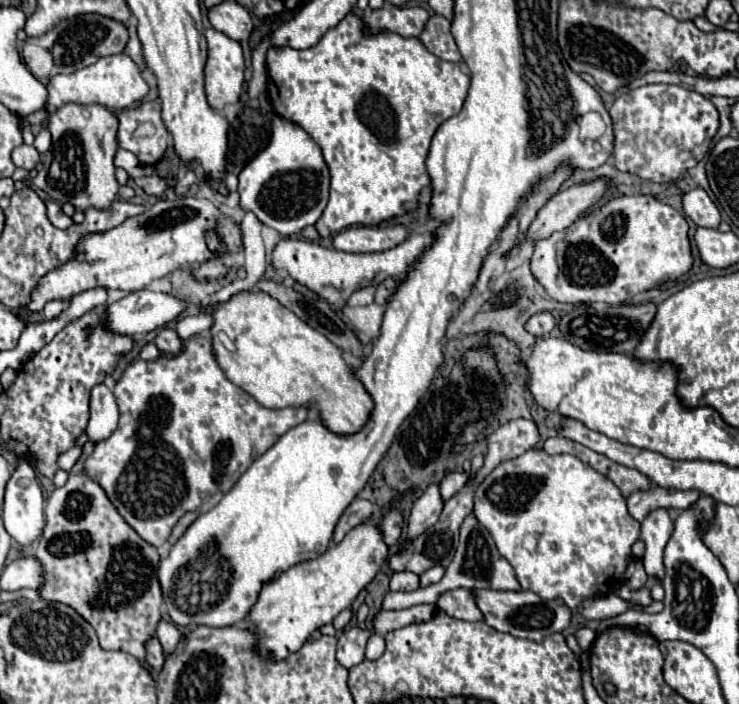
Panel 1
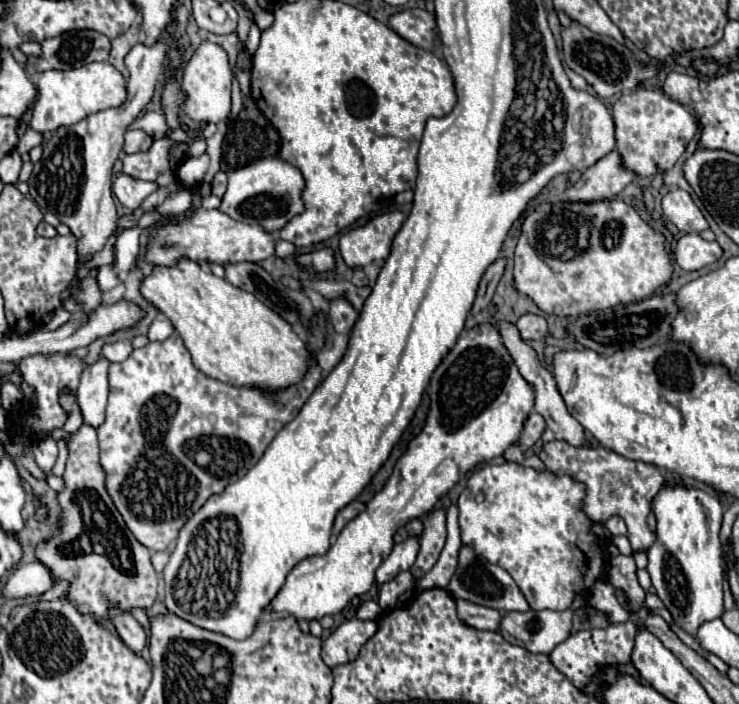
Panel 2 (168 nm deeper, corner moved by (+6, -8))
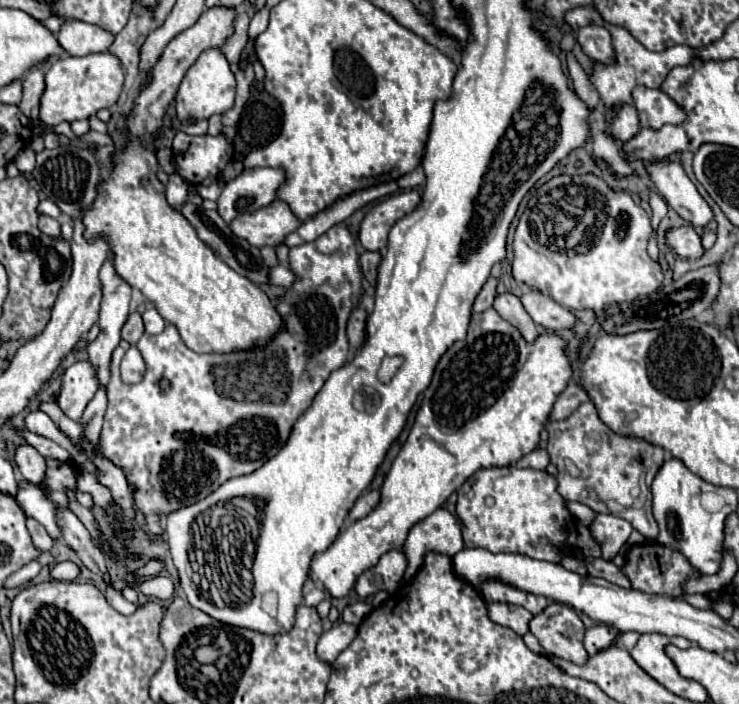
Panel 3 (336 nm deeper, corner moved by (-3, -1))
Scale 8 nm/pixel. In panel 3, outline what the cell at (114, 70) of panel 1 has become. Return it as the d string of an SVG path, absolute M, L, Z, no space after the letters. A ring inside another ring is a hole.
M66 52L43 62L45 66L47 62L51 62L45 72L45 92L41 94L41 120L49 126L57 126L59 122L87 120L101 108L111 108L123 88L125 76L123 66L119 66L119 60L113 54L101 52L101 54L87 54L81 58L77 56L60 58L64 54Z

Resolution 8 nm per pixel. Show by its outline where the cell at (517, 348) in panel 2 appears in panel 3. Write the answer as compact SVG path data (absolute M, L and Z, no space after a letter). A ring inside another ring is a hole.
M503 292L503 294L497 294L495 296L495 302L493 302L493 308L499 312L501 318L505 318L507 322L511 322L515 328L521 330L523 338L527 342L533 342L539 334L537 330L537 324L531 320L531 316L525 312L521 300L511 294L511 292Z

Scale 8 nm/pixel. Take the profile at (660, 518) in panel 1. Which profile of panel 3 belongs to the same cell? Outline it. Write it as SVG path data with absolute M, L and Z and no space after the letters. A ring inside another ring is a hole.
M583 402L569 418L559 420L559 422L551 422L547 426L549 432L549 440L547 440L547 452L551 462L557 466L559 474L557 474L557 492L565 498L565 500L575 500L581 502L585 506L589 506L593 512L605 512L605 514L613 514L613 516L621 516L623 520L627 520L637 532L641 532L647 540L655 540L659 530L657 530L657 522L651 514L651 478L655 476L655 470L659 470L659 466L665 460L665 450L643 440L643 438L631 438L631 436L619 436L615 434L609 426L605 426L597 414L595 404ZM573 466L579 470L577 476L573 476Z

